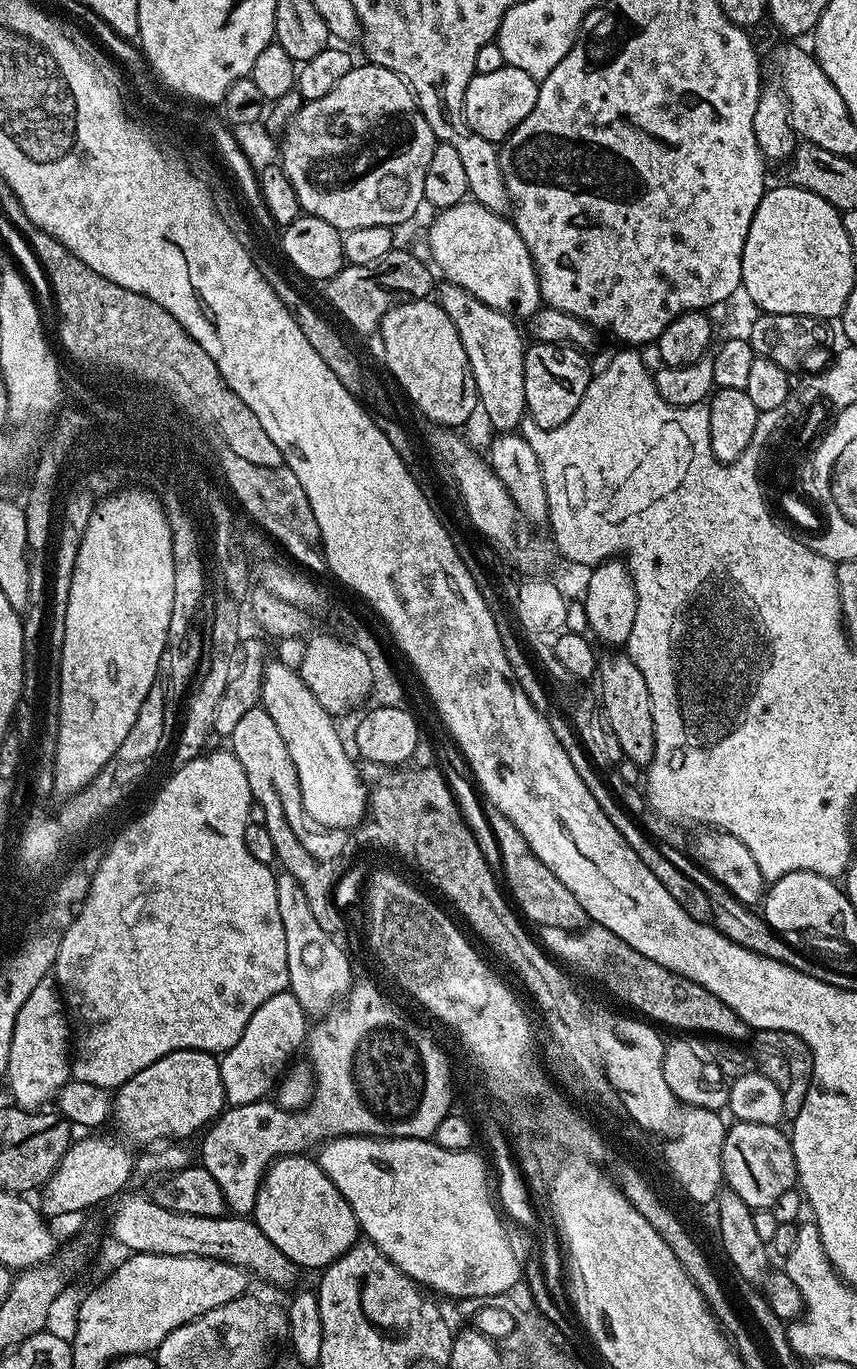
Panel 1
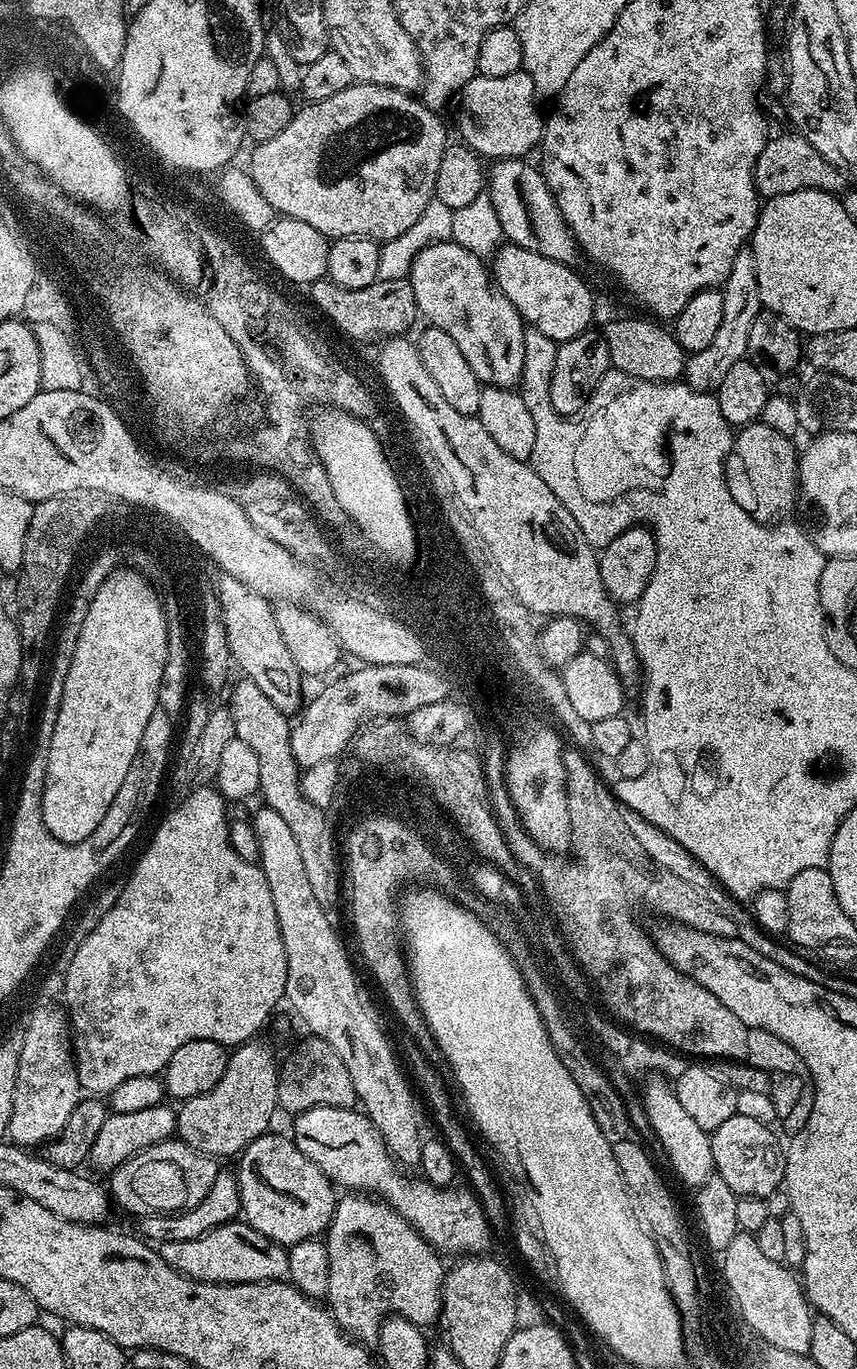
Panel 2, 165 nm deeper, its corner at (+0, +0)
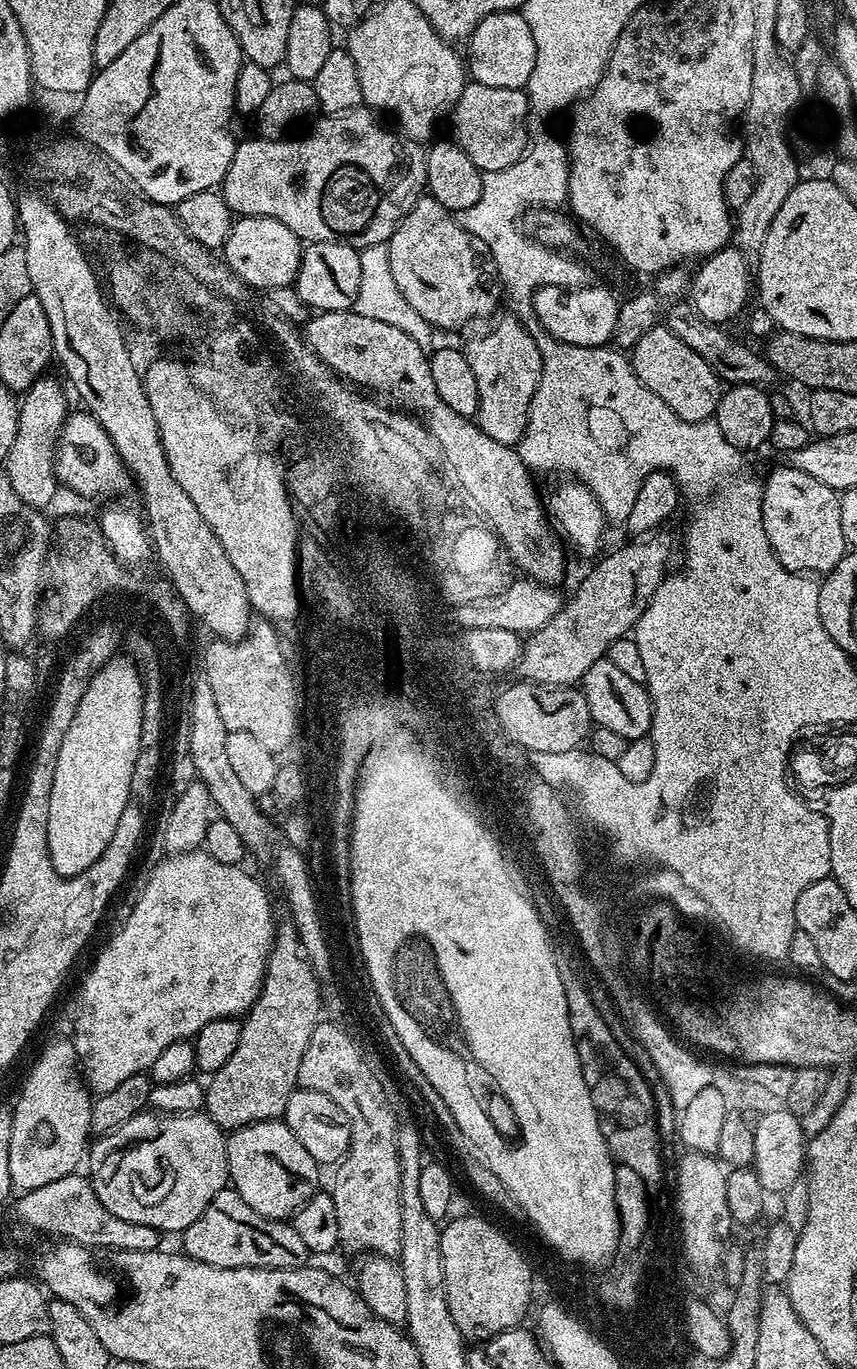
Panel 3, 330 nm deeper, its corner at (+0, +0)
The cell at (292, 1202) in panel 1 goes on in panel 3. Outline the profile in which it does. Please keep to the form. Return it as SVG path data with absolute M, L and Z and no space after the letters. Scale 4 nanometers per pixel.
M283 1119L247 1124L235 1129L227 1137L227 1141L228 1179L231 1187L235 1188L236 1193L242 1198L242 1202L246 1202L246 1206L250 1206L250 1210L271 1220L287 1221L315 1192L321 1191L321 1165L317 1164L314 1158L310 1158L306 1146L302 1146L302 1142L298 1142L298 1138L294 1138L294 1130L290 1130L290 1126L286 1126Z

